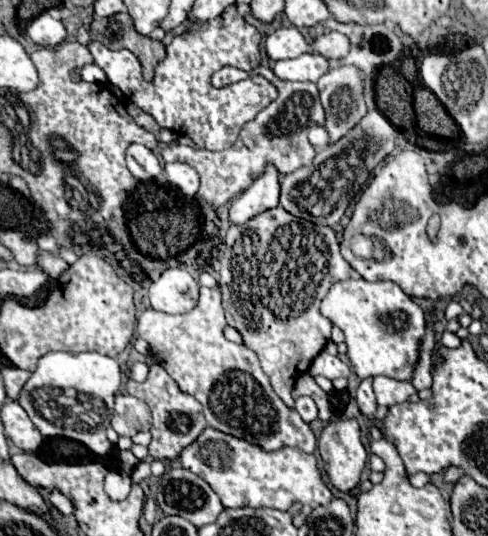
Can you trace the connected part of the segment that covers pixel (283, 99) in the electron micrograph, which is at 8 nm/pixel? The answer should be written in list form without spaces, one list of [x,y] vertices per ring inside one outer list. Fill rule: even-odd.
[[[268,68],[268,80],[274,80],[274,86],[278,90],[278,98],[268,104],[268,108],[260,110],[258,116],[240,130],[238,140],[222,150],[222,152],[210,152],[202,148],[182,146],[178,142],[164,148],[162,158],[166,162],[182,162],[192,166],[200,176],[200,188],[198,198],[208,202],[212,208],[224,206],[228,200],[232,200],[236,194],[246,190],[250,182],[262,174],[264,166],[272,162],[282,174],[294,172],[300,166],[308,166],[314,158],[314,146],[308,142],[308,130],[312,126],[324,124],[324,110],[318,98],[318,88],[314,82],[284,82],[274,76],[274,72]],[[270,124],[278,124],[278,134],[270,130]]]

